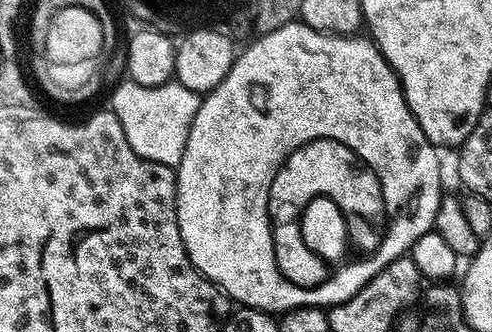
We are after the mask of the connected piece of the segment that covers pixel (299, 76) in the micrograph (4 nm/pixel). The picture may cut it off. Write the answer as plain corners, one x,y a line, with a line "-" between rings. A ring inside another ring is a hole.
295,20
251,43
234,59
228,76
224,76
224,80
220,80
220,84
198,103
184,156
176,167
176,216
184,248
195,268
227,298
243,307
285,312
297,306
335,306
356,296
356,292
360,292
360,288
364,288
364,284
368,284
376,272
392,264
392,260
403,257
402,222
406,222
406,182
410,182
410,186
418,186
418,182
434,182
434,186
444,186
442,162
438,154
439,147
432,145
428,136
424,136
420,124
416,124
416,116
412,116
408,108
396,72
369,37
322,34
305,22
-
317,138
331,138
352,148
352,152
356,152
356,156
360,156
360,160
364,160
368,168
376,172
384,192
388,221
382,243
377,248
359,257
362,258
359,262
347,261
339,265
320,285
302,288
289,283
277,267
268,196
273,177
288,156

